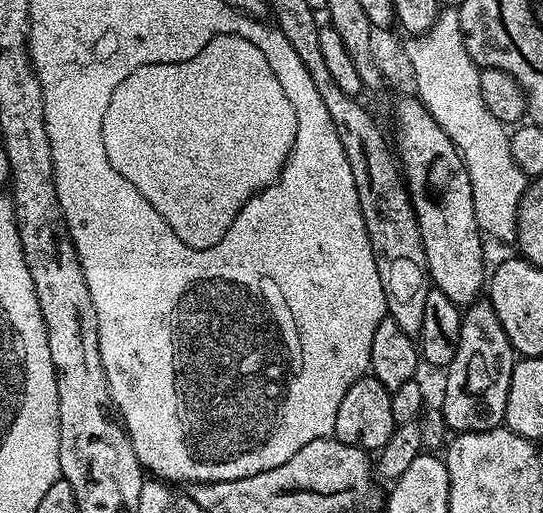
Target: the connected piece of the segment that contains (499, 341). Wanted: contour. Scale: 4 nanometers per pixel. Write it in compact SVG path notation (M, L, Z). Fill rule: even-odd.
M482 297L469 304L462 311L460 325L460 341L456 349L456 357L452 357L450 366L445 368L447 389L442 407L444 421L454 433L463 431L491 431L503 426L508 405L508 389L512 381L512 373L516 362L516 352L504 333L504 325L500 325L500 317L496 317L496 309L489 298Z

